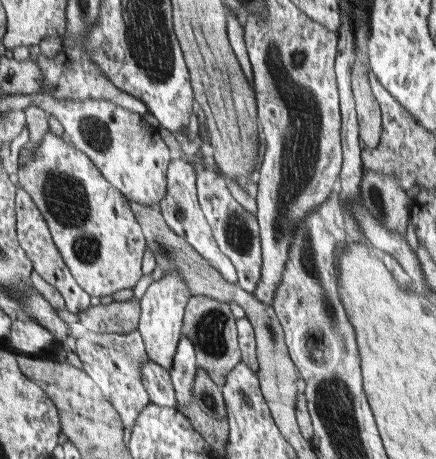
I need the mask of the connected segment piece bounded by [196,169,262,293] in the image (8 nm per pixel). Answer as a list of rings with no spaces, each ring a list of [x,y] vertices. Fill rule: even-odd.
[[[202,169],[198,173],[196,184],[199,204],[211,226],[214,240],[236,268],[237,285],[246,292],[254,292],[260,282],[260,274],[262,274],[259,224],[255,214],[246,211],[238,203],[227,187],[227,179],[218,175],[214,170]]]

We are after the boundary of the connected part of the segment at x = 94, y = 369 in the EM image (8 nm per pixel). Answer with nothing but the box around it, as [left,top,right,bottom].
[76,330,150,426]

